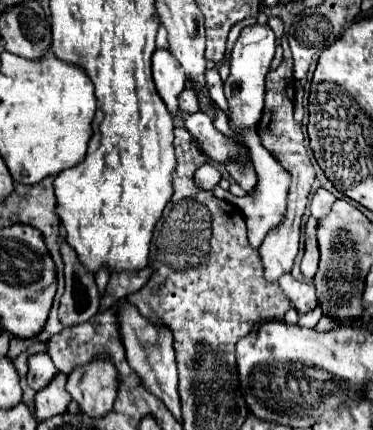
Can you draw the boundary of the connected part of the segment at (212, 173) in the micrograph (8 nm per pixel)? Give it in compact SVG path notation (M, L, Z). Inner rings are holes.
M202 165L196 173L194 173L194 181L200 189L214 189L220 183L220 171L214 165Z

